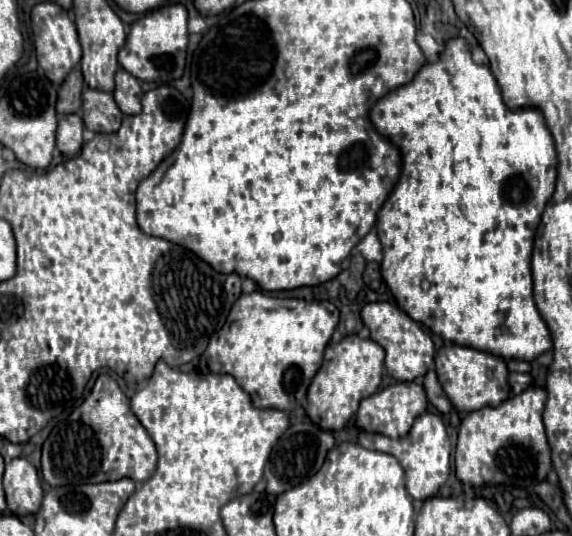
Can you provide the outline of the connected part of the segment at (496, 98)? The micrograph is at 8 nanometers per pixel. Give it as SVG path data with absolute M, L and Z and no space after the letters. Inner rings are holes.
M452 39L446 43L444 53L436 63L426 63L420 73L408 83L402 85L400 89L390 91L384 95L370 111L370 121L378 129L380 135L388 137L400 151L402 151L402 173L396 189L392 195L386 199L382 209L378 211L376 219L376 231L382 243L384 259L382 259L382 277L386 285L390 287L392 295L396 297L396 303L400 309L404 309L414 321L422 323L428 327L432 333L440 335L442 339L448 339L456 345L462 347L472 347L478 351L486 351L490 355L502 357L502 359L516 359L516 361L532 361L538 355L546 353L552 349L552 339L548 333L548 327L544 325L534 297L532 297L532 269L530 269L530 255L532 255L532 243L534 243L534 233L540 223L542 211L546 207L546 201L554 193L556 185L556 149L554 149L554 139L544 123L544 117L538 109L520 109L512 111L504 105L500 87L490 73L488 67L476 65L470 57L470 51L466 47L464 39Z

